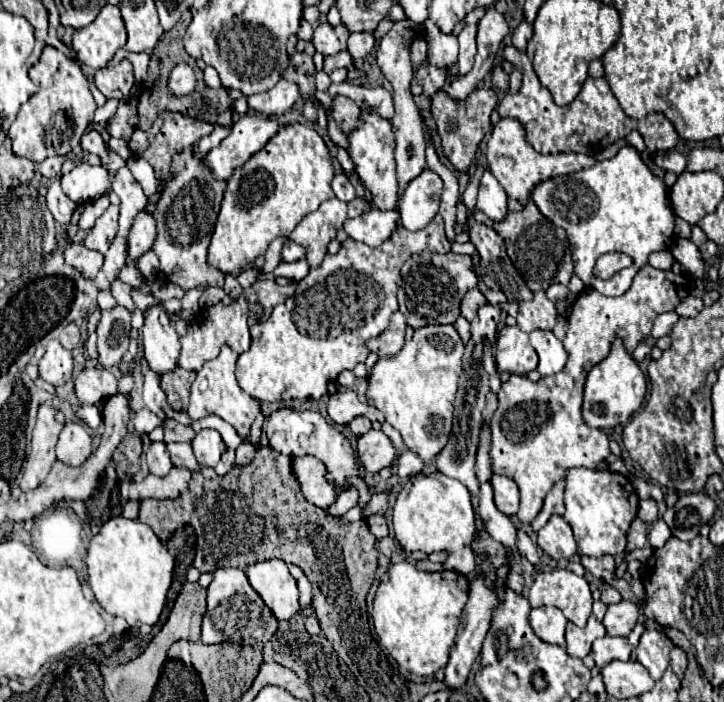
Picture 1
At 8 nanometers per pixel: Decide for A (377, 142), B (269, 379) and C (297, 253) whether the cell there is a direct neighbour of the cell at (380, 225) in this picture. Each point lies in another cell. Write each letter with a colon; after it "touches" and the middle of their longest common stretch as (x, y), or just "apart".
A: touches (382, 209)
B: touches (371, 245)
C: apart

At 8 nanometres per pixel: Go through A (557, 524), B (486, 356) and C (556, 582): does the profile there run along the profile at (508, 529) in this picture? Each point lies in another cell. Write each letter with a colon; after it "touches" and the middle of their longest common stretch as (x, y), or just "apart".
A: apart
B: touches (478, 498)
C: apart

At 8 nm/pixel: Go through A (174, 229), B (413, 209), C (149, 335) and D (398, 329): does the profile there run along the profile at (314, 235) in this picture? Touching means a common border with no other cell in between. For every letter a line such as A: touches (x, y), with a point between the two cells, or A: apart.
A: apart
B: apart
C: apart
D: apart

